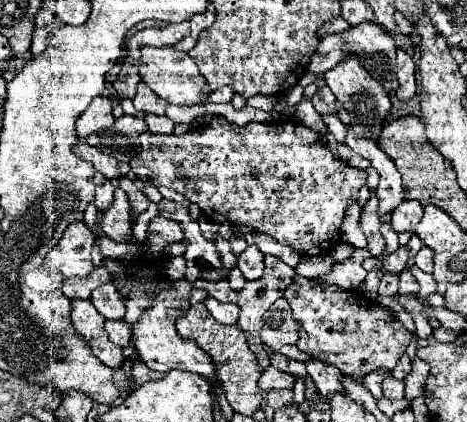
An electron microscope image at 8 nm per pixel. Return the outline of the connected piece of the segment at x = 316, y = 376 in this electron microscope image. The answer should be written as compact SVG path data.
M309 359L305 363L305 369L307 369L309 377L315 381L317 391L323 397L339 393L343 389L343 385L341 385L341 371L337 367L327 365L325 361L319 361L319 359Z

